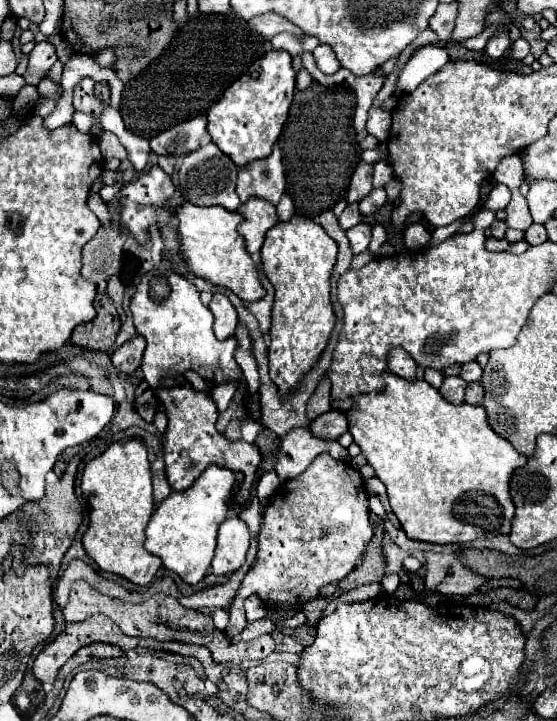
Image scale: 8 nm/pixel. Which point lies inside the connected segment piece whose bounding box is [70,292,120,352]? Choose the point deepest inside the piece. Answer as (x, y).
(99, 334)

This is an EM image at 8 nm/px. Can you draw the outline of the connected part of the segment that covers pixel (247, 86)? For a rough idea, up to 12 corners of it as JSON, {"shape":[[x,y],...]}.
{"shape":[[266,52],[208,110],[212,142],[246,166],[288,118],[296,72]]}

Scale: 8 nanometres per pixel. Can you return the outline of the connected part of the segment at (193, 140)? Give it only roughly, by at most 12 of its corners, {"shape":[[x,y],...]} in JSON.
{"shape":[[204,118],[182,122],[150,140],[158,156],[184,156],[200,146]]}

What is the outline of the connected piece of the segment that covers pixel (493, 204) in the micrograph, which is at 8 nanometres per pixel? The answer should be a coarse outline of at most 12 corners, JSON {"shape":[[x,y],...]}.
{"shape":[[496,184],[480,210],[498,212],[510,202],[510,190]]}

